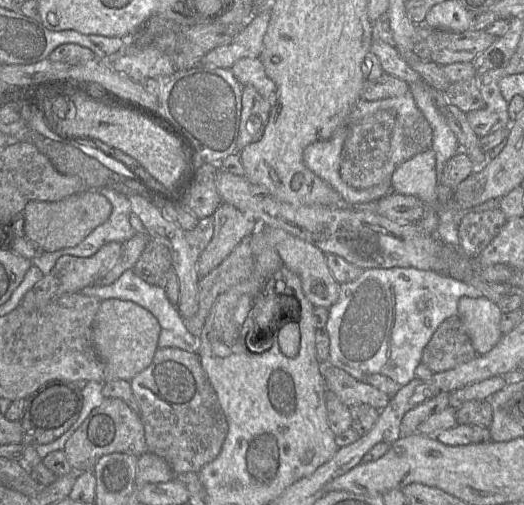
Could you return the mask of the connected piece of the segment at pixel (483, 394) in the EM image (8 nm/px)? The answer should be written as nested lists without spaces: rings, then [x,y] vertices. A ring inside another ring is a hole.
[[[496,375],[485,380],[466,385],[450,393],[449,407],[457,409],[467,401],[488,400],[491,395],[503,389],[508,382],[508,377]]]

